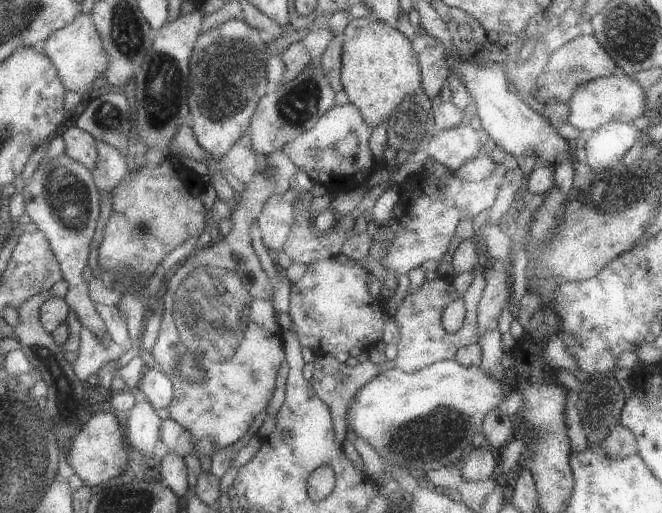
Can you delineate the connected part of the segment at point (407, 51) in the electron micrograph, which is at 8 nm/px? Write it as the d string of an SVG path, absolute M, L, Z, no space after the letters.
M371 16L355 18L345 26L339 80L343 88L341 94L347 96L349 104L357 108L371 130L387 122L403 96L419 96L423 92L419 64L415 52L411 50L411 42L395 28L381 24Z

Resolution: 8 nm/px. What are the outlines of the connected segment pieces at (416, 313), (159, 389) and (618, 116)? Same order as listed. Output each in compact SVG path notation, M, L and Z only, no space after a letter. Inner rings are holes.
M475 272L473 274L473 284L463 292L463 294L457 294L451 280L449 278L433 278L433 280L425 280L419 288L415 288L413 292L409 292L397 306L397 310L393 312L393 318L395 318L395 324L399 328L399 342L397 342L397 356L393 360L395 368L405 372L405 374L411 374L411 372L417 372L421 368L427 368L435 362L443 362L443 360L453 360L455 352L465 348L465 346L471 346L471 344L479 344L479 330L477 330L477 304L479 304L479 298L481 298L481 292L485 288L485 278L483 278L483 272ZM461 298L463 304L465 304L465 320L463 320L463 326L453 332L453 334L447 334L441 326L441 316L443 316L443 310L449 306L449 302Z
M157 368L147 370L141 380L139 386L135 388L137 396L143 398L153 410L163 410L169 406L169 402L173 400L173 386L171 380L161 374Z
M603 76L589 80L587 84L579 84L569 100L565 102L567 106L567 118L565 122L571 124L579 132L593 132L601 124L607 122L621 122L621 124L631 124L637 118L645 116L645 92L643 88L627 76Z

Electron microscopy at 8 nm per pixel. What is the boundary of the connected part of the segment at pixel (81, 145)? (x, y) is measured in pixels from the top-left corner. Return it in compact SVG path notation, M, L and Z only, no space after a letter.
M73 126L67 130L61 130L59 136L63 138L63 144L65 144L65 156L85 166L91 172L97 162L97 142L87 132Z

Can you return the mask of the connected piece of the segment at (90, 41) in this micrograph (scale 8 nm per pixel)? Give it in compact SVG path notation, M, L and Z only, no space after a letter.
M77 14L75 20L71 20L67 26L63 26L63 28L55 30L51 36L47 36L39 44L39 50L43 52L43 56L47 56L47 60L55 68L61 86L67 92L81 94L83 98L87 98L87 92L91 90L93 82L103 76L103 70L107 68L107 62L109 62L89 14Z

